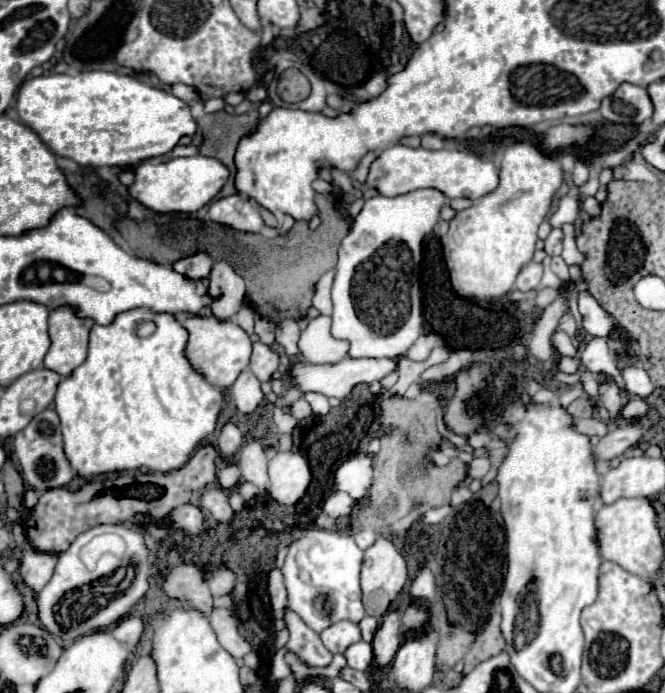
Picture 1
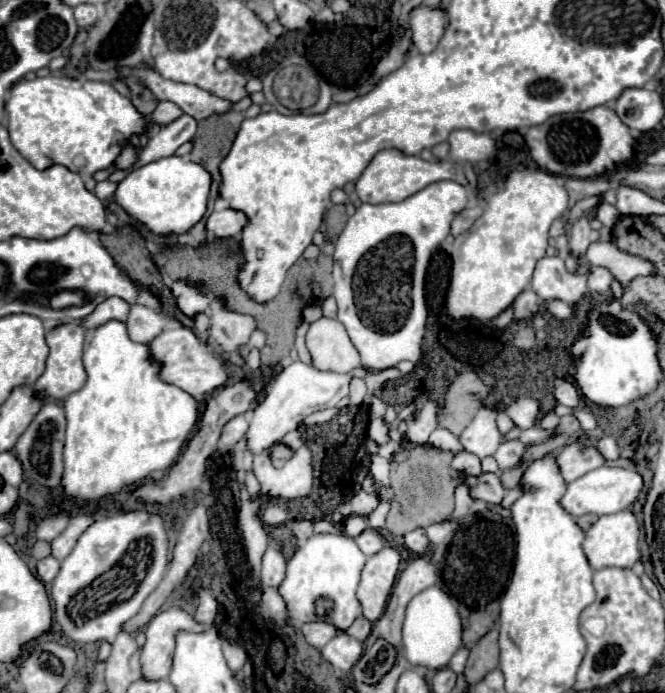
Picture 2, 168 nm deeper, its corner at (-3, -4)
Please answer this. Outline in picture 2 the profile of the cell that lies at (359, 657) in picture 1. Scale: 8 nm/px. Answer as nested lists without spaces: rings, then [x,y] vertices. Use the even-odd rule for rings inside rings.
[[[341,632],[321,648],[321,656],[337,670],[337,672],[351,672],[353,664],[361,658],[363,654],[363,644],[357,638],[351,638],[349,634]]]

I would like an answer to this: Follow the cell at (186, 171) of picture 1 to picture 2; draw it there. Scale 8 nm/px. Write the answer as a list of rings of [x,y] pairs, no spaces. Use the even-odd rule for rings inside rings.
[[[167,156],[129,172],[117,184],[113,200],[131,218],[147,226],[153,234],[171,236],[191,230],[203,218],[209,188],[211,188],[211,176],[203,166],[187,162],[181,156]]]

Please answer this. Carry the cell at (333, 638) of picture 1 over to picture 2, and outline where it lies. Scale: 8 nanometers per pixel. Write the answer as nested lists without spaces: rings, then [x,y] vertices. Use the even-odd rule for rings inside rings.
[[[309,622],[301,626],[301,632],[305,636],[305,640],[315,646],[315,648],[323,648],[335,634],[337,628],[333,628],[333,624],[321,624],[321,622]]]

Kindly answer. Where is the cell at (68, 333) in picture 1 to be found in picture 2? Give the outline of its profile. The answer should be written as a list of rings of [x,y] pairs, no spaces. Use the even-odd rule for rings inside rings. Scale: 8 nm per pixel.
[[[77,322],[69,324],[59,324],[57,328],[51,328],[47,332],[47,346],[49,346],[49,358],[47,358],[47,368],[41,374],[41,378],[35,382],[33,392],[41,402],[51,402],[51,400],[65,400],[65,396],[77,392],[83,388],[87,374],[83,368],[83,346],[85,346],[85,328]]]

